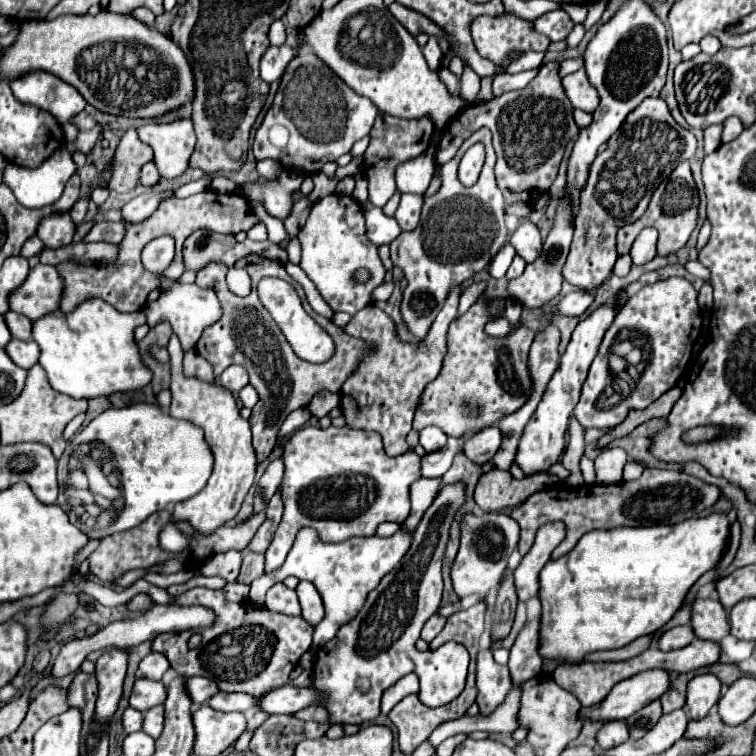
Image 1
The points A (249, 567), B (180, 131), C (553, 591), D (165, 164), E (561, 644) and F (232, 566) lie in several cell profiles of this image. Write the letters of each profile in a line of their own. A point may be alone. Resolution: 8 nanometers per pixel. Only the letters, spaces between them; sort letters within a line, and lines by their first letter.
A
B D
C E
F

